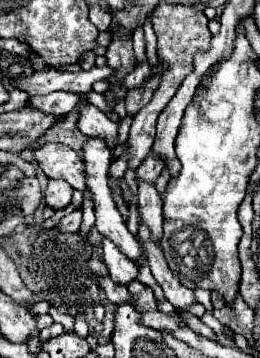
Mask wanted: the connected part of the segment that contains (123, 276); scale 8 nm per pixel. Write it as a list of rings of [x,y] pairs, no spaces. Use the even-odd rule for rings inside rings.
[[[104,238],[102,248],[104,248],[104,262],[106,262],[110,278],[114,282],[126,286],[126,284],[130,284],[132,280],[138,278],[136,264],[132,264],[132,260],[128,260],[110,238]]]

